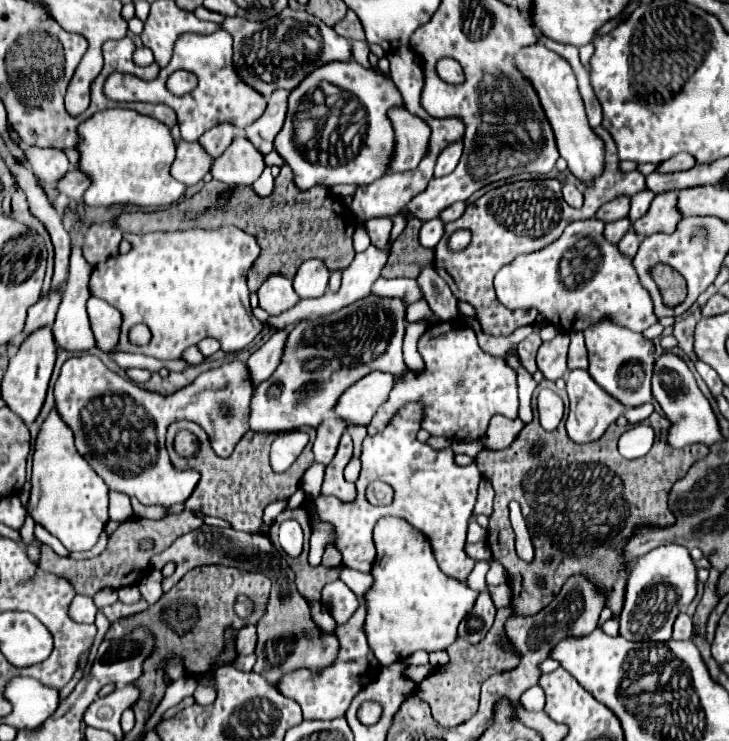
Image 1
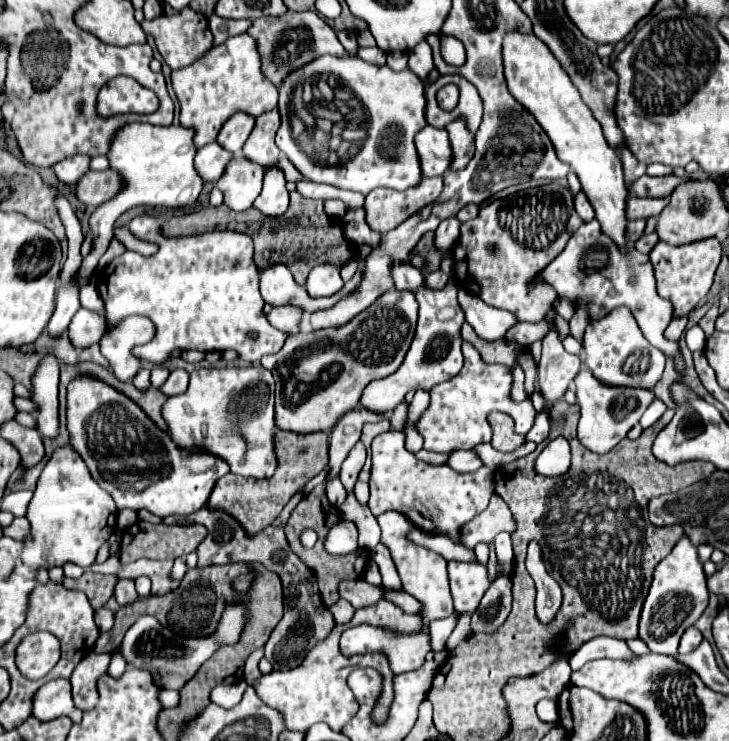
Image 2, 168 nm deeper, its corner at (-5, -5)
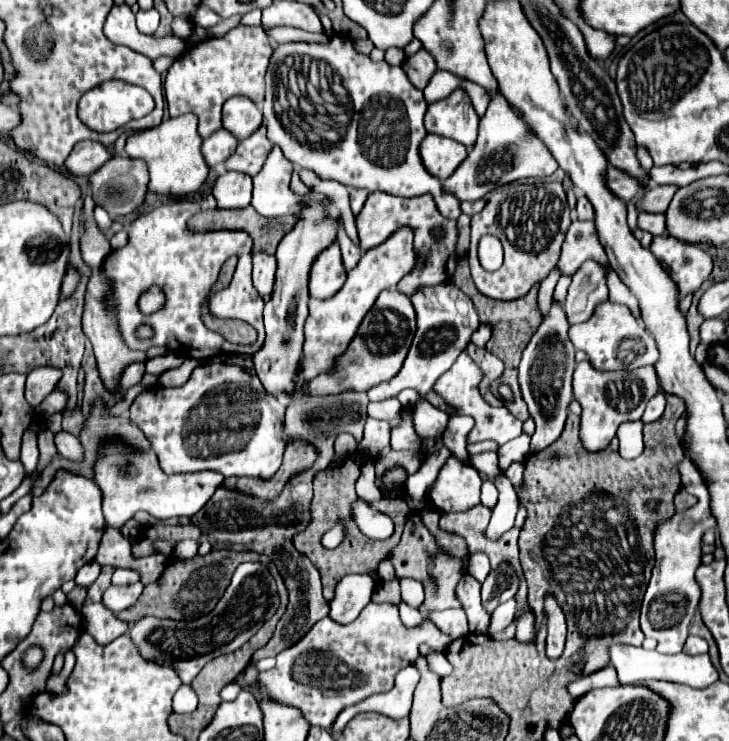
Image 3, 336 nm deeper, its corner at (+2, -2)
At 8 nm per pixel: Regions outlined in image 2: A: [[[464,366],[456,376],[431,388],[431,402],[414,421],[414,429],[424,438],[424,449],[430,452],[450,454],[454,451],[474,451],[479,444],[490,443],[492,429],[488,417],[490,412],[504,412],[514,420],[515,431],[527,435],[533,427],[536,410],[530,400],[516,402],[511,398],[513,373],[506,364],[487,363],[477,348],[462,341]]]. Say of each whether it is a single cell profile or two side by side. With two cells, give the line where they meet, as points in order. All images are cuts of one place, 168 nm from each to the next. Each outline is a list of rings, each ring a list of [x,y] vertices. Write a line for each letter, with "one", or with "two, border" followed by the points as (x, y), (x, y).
A: one

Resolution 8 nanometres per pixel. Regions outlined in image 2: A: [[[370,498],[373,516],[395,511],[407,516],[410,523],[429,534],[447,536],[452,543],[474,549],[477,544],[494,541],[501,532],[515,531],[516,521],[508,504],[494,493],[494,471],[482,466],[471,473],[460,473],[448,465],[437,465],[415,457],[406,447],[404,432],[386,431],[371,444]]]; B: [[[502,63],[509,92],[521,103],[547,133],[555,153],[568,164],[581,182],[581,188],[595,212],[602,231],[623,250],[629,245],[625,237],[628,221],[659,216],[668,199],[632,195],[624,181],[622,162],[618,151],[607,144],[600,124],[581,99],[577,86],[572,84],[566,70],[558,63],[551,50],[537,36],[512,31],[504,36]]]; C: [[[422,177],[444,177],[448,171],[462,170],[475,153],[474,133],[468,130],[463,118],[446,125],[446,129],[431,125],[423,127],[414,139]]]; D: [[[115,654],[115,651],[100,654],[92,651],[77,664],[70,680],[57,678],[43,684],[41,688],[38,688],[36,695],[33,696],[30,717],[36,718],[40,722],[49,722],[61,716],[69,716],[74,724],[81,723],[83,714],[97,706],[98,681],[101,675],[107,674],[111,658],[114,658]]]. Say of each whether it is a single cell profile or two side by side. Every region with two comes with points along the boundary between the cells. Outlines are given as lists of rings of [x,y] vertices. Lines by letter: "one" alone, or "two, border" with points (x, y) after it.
A: two, border (493, 492), (486, 506), (460, 530), (460, 542)
B: two, border (630, 191), (626, 196), (624, 209), (625, 217), (628, 220)
C: two, border (446, 129), (451, 149), (449, 170)
D: two, border (70, 680), (73, 704), (83, 713)

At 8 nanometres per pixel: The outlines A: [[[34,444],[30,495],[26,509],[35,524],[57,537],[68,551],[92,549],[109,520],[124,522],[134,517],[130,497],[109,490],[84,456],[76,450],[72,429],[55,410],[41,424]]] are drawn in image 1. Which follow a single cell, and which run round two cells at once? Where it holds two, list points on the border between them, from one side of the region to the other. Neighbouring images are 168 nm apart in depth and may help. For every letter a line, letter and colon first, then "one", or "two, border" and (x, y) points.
A: two, border (109, 490), (108, 505), (109, 519)

